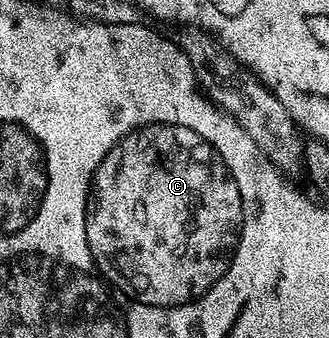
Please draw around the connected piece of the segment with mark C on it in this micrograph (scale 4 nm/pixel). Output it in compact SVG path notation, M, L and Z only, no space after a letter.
M144 119L144 123L128 123L104 147L104 155L92 163L92 171L84 179L84 199L80 199L80 235L84 235L92 275L108 299L120 299L128 307L180 311L180 307L204 303L236 267L244 231L256 219L256 215L248 215L248 207L260 207L260 203L244 199L244 187L236 179L228 155L204 131L196 131L192 123L180 123L180 119Z

